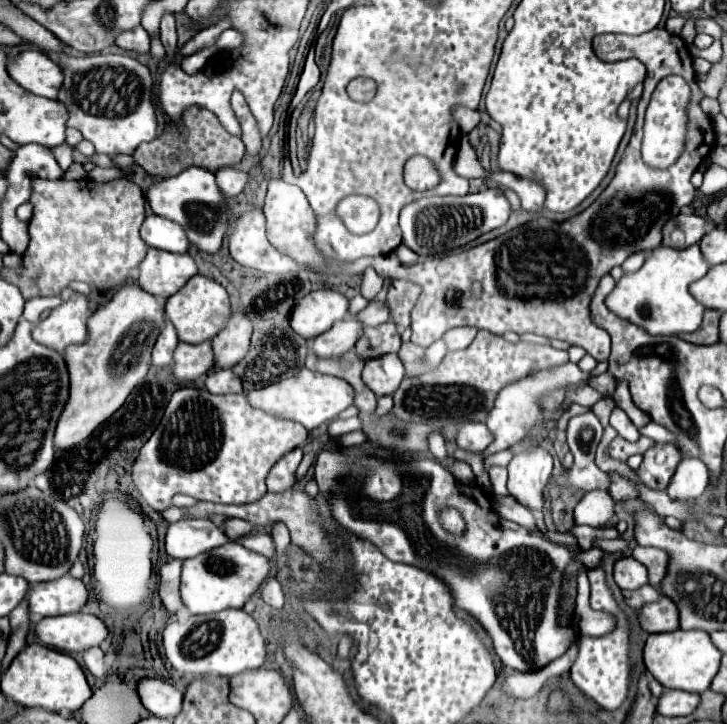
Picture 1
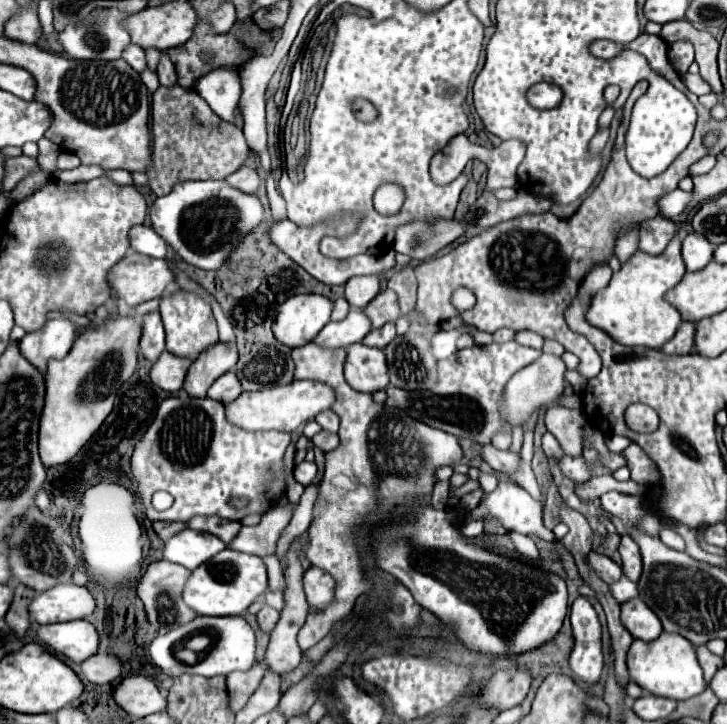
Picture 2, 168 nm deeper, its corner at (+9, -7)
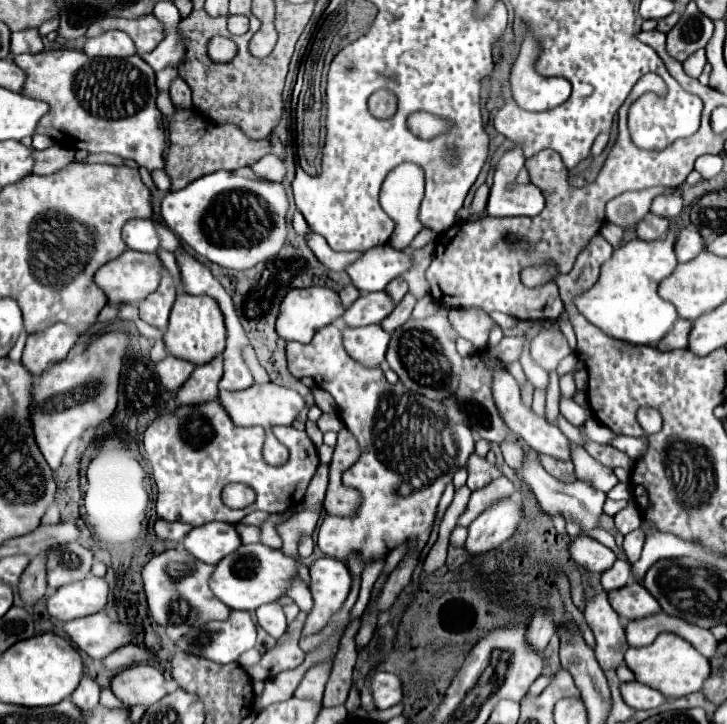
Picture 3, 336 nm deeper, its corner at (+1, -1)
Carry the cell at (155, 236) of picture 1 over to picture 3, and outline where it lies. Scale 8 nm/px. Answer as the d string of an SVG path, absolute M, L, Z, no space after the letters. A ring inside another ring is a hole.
M132 220L126 222L122 230L122 238L128 248L140 250L140 252L158 252L160 248L160 236L156 232L156 226L152 220Z

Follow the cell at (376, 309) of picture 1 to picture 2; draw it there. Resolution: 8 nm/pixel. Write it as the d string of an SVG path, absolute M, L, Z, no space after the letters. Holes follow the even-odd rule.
M390 288L382 290L366 308L366 316L372 322L372 328L382 328L386 322L396 322L400 318L400 308L396 300L396 292Z

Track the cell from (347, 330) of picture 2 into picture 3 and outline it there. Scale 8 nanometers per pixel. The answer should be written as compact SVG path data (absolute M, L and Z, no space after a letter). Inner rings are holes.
M386 292L362 294L362 296L340 316L338 322L344 324L344 326L350 326L350 328L380 324L392 310L394 310L394 302L386 296Z

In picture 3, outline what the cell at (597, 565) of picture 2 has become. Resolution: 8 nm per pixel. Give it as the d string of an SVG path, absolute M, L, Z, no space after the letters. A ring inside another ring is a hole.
M578 536L570 544L570 554L588 572L598 572L598 574L602 574L604 570L610 570L612 564L616 562L616 554L610 548L586 536Z

